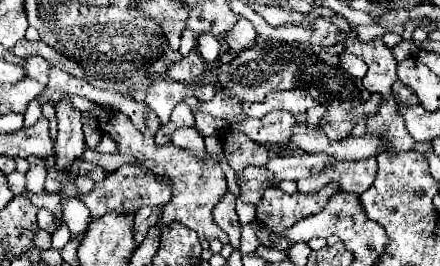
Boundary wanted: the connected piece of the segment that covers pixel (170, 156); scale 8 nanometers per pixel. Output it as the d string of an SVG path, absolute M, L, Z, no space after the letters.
M94 104L90 110L88 110L88 116L94 122L94 126L110 136L116 144L118 144L118 152L120 154L128 154L132 158L136 158L136 166L140 164L142 170L146 172L152 172L156 178L160 180L170 180L170 188L172 188L172 198L170 202L162 208L162 216L156 224L156 228L164 228L172 222L180 222L192 230L198 232L198 238L200 242L210 242L210 240L218 240L218 232L222 232L214 218L212 218L212 208L220 202L220 198L226 194L226 182L222 178L222 168L220 164L214 160L214 158L206 158L206 162L202 162L200 158L192 156L190 152L186 150L180 150L176 148L174 144L166 144L166 146L158 146L154 144L154 132L158 130L158 120L156 120L156 114L150 114L148 118L148 128L144 132L140 132L132 120L118 112L118 110L112 110L112 108L104 108L104 106L98 106Z

